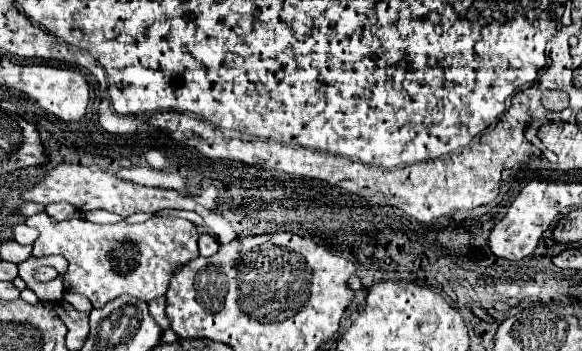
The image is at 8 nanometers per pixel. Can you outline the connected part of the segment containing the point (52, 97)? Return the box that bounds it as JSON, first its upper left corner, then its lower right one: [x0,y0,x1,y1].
[22,65,90,123]

